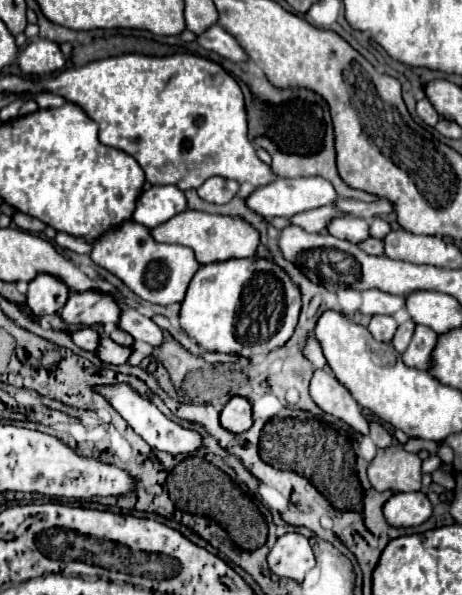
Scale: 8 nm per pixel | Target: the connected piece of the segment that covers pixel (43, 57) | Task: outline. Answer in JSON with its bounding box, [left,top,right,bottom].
[18,38,64,76]

